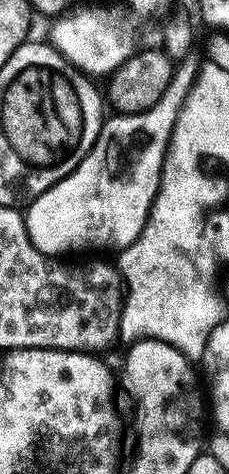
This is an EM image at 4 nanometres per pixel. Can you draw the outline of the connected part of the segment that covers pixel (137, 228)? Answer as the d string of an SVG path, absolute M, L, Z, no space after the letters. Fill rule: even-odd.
M177 78L158 105L134 113L136 119L148 119L148 123L144 123L144 127L136 127L136 131L132 131L132 139L128 139L128 131L124 131L124 114L113 114L113 119L111 116L101 127L91 153L68 176L59 179L50 190L27 204L24 224L32 243L43 255L68 257L71 251L119 253L140 238L152 214L168 158L164 139L171 143L174 138L168 127L177 130L189 92L190 83ZM156 127L160 127L160 135L164 135L164 139L156 139L156 147L144 147L144 143L156 135ZM112 151L116 151L116 159L108 159Z

